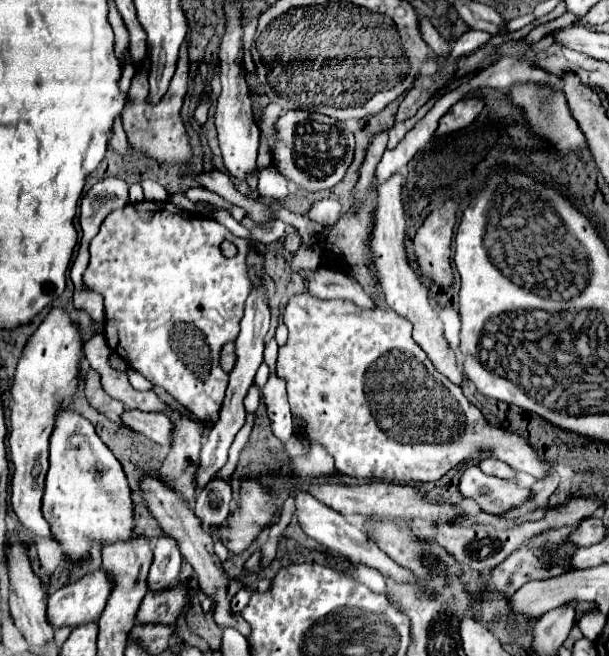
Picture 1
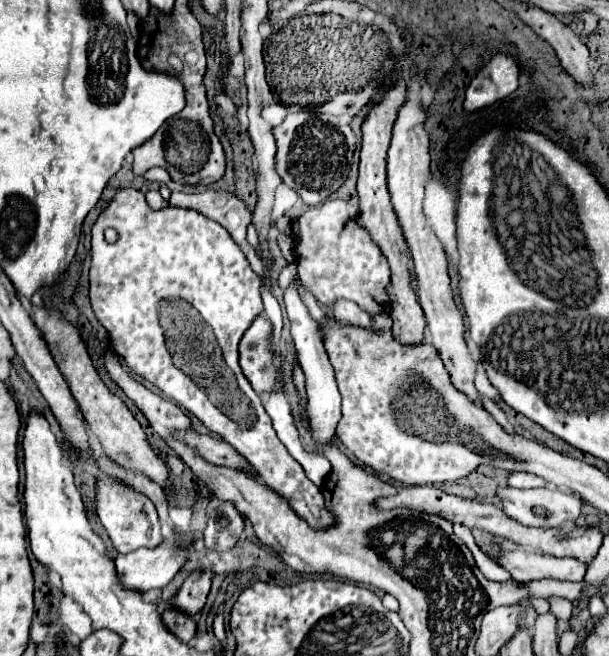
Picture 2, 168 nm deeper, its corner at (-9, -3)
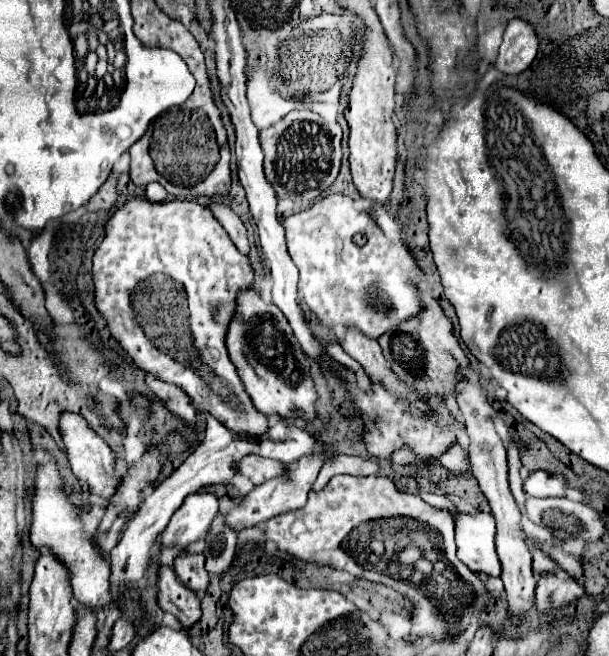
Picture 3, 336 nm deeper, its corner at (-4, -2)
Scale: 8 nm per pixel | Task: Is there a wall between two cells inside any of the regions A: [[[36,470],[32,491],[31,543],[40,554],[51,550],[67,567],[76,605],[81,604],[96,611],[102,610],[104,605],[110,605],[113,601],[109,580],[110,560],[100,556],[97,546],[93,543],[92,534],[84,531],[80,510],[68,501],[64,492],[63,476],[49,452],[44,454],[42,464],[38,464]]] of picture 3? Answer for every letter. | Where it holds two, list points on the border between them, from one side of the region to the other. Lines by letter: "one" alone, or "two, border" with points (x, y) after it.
A: one

